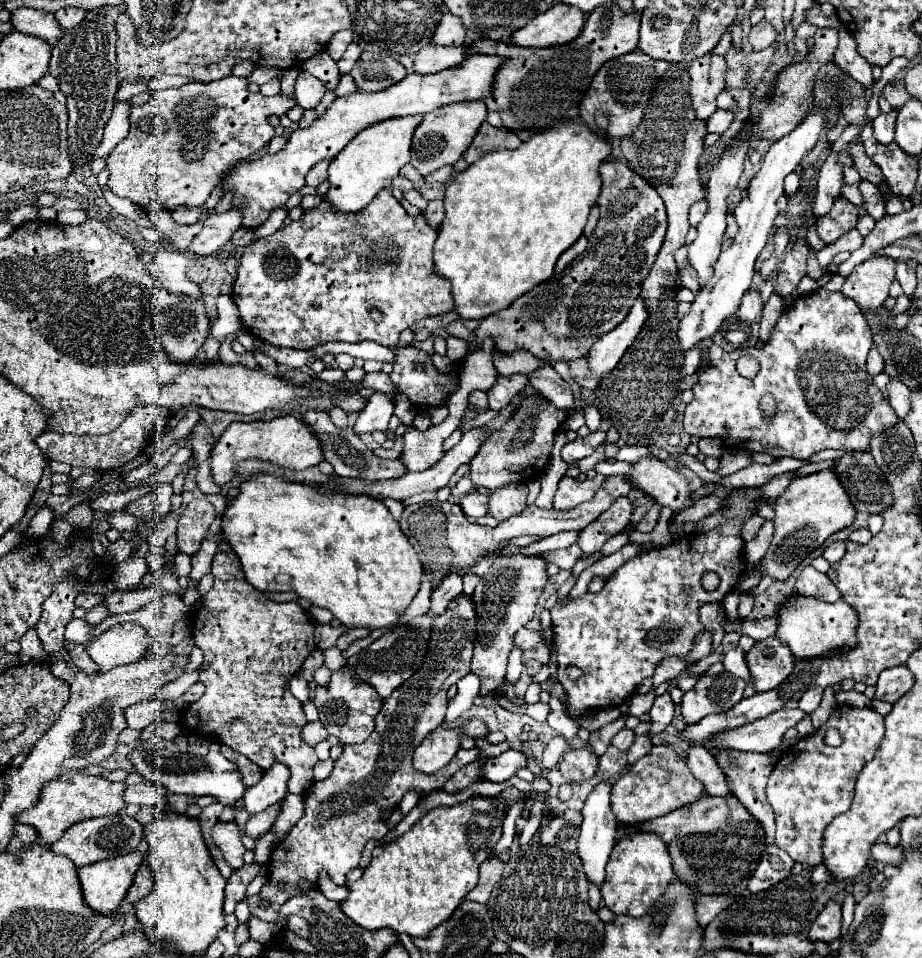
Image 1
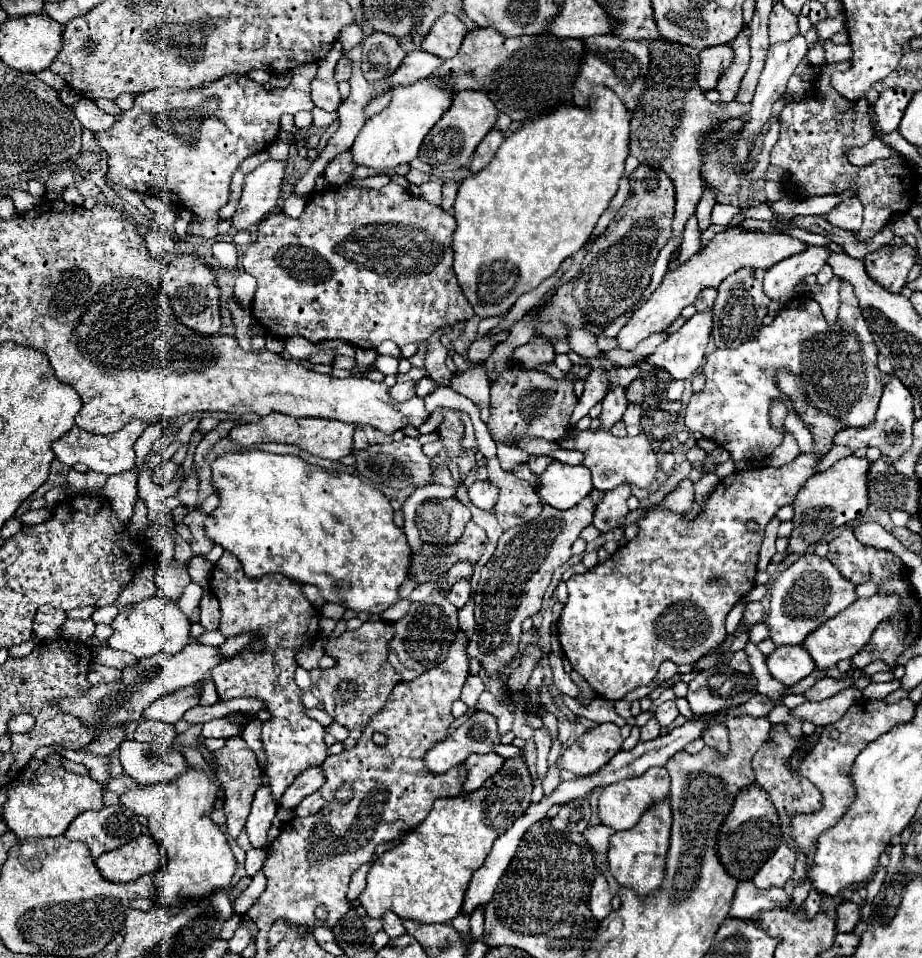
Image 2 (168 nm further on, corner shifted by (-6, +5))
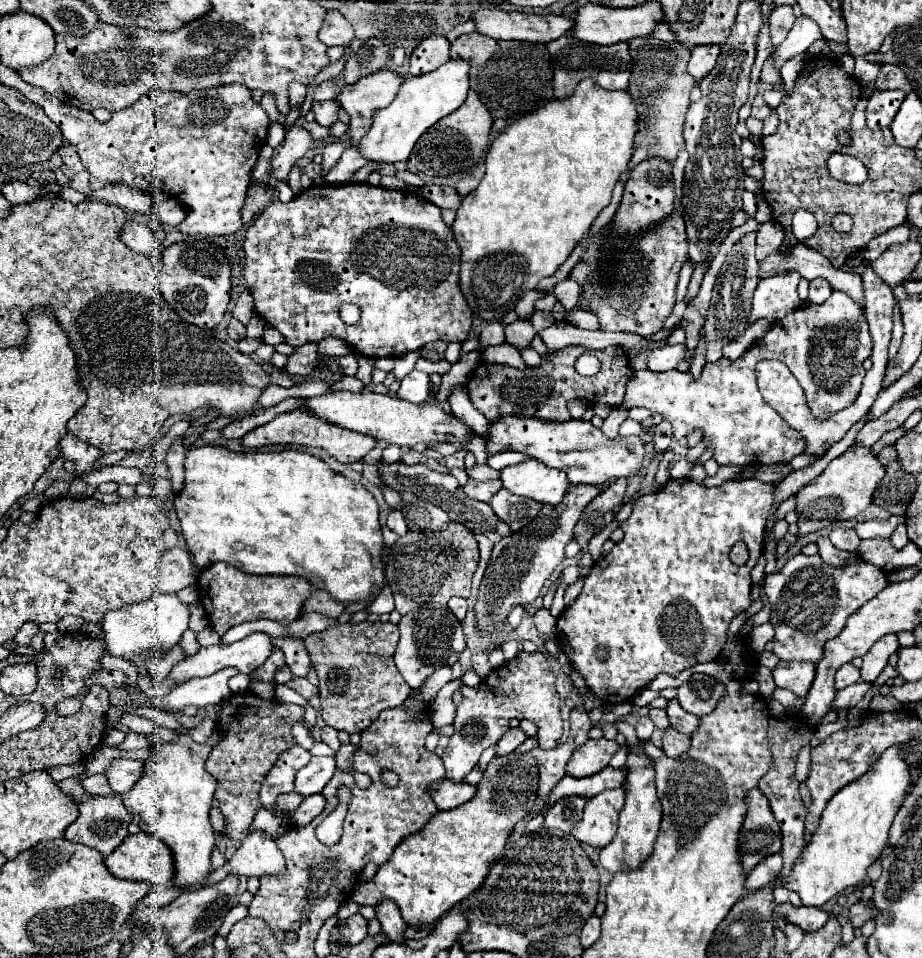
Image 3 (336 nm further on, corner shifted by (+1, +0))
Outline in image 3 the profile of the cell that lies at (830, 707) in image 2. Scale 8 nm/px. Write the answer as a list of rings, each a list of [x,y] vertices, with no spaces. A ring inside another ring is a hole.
[[[858,681],[858,683],[854,683],[854,685],[850,685],[850,687],[842,689],[842,691],[838,691],[836,697],[834,697],[834,701],[832,701],[832,709],[830,711],[840,711],[840,709],[848,711],[848,709],[852,709],[864,697],[864,693],[868,691],[868,687],[870,687],[870,683]]]

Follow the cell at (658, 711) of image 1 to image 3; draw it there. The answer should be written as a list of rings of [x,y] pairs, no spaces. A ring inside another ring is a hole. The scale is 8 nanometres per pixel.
[[[650,709],[650,715],[648,715],[650,719],[652,719],[652,723],[658,727],[658,729],[668,729],[668,715],[666,715],[666,711],[664,709]]]

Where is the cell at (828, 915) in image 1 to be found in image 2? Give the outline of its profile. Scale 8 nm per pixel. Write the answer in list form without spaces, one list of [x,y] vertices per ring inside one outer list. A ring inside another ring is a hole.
[[[845,902],[837,908],[837,924],[839,932],[853,932],[857,922],[861,920],[861,908],[853,902]]]

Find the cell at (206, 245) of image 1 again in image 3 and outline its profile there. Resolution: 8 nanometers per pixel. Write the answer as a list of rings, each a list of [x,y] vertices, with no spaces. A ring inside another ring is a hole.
[[[292,127],[290,131],[286,131],[286,143],[278,149],[278,153],[274,155],[272,163],[270,163],[270,175],[278,181],[286,179],[292,165],[312,147],[314,139],[310,137],[310,133],[304,127]]]

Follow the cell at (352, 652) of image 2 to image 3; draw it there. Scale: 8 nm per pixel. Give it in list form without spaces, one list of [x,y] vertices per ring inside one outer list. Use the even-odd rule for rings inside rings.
[[[362,621],[358,625],[334,625],[304,639],[312,667],[318,673],[320,715],[326,725],[346,733],[360,733],[380,711],[406,701],[410,687],[392,661],[398,637],[398,627],[390,621]]]

